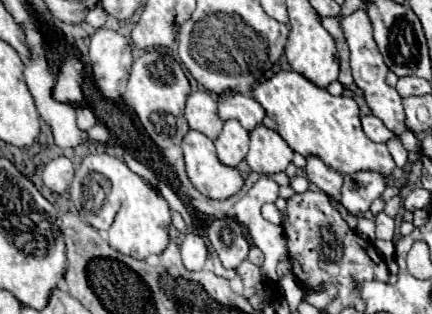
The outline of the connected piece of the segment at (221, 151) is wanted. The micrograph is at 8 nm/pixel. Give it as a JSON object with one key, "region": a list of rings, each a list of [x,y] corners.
{"region":[[[226,121],[222,133],[214,141],[218,159],[228,167],[236,167],[248,153],[248,137],[250,133],[238,121]]]}

